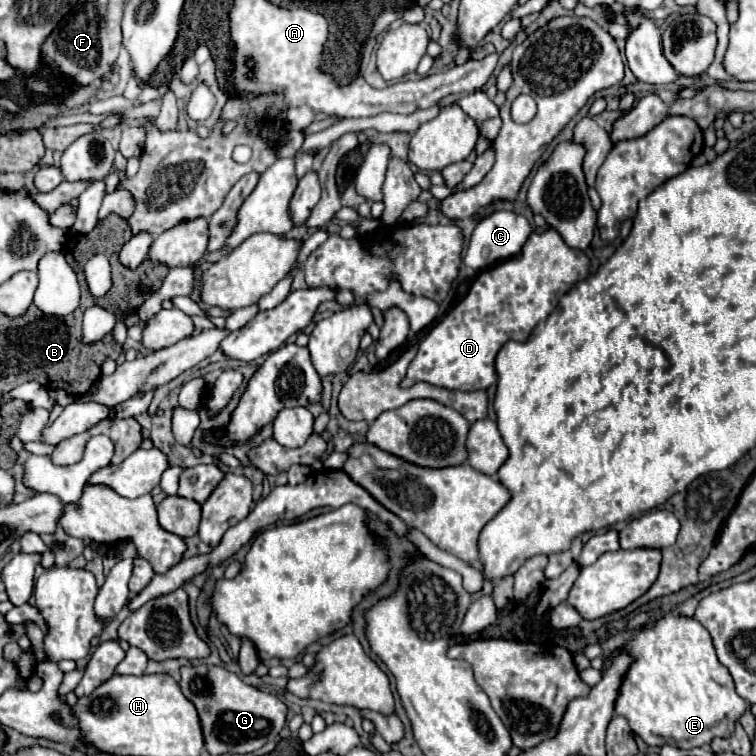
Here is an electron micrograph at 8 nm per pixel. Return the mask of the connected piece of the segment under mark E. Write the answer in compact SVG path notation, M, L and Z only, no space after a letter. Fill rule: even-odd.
M670 612L656 620L652 626L640 628L624 648L616 650L614 656L628 654L632 658L628 672L618 688L618 698L614 702L614 712L628 720L634 734L638 734L648 746L672 744L678 748L708 746L716 736L730 736L734 722L744 714L746 700L734 690L732 676L718 662L710 632L694 618Z

